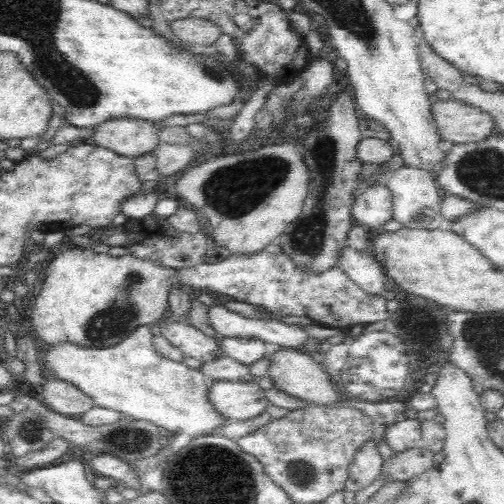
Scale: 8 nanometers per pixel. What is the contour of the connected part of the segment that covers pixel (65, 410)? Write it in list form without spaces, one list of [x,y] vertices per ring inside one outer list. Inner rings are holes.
[[[49,378],[44,385],[44,406],[62,416],[79,418],[94,408],[93,400],[68,382]]]

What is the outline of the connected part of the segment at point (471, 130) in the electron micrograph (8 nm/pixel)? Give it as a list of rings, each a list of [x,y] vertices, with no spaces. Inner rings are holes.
[[[454,98],[439,99],[430,110],[432,125],[447,145],[484,140],[496,130],[489,113]]]

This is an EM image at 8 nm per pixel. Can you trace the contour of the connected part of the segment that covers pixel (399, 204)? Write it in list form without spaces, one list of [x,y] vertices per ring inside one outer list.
[[[405,165],[391,173],[385,179],[385,183],[392,198],[392,218],[396,222],[400,222],[402,227],[424,228],[426,230],[444,227],[442,215],[440,215],[442,190],[439,188],[432,172]]]

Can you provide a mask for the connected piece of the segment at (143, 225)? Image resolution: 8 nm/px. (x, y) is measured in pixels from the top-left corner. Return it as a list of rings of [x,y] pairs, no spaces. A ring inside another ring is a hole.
[[[152,214],[141,219],[127,219],[120,226],[122,233],[126,235],[126,250],[142,260],[151,260],[156,264],[163,264],[172,268],[188,268],[196,266],[203,261],[203,257],[212,255],[211,241],[204,232],[190,234],[176,230],[168,218]]]

